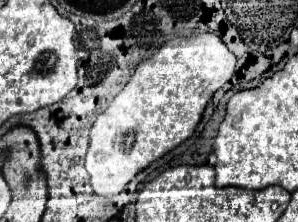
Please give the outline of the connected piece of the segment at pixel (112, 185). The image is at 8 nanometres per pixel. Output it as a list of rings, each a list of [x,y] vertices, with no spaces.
[[[197,34],[189,38],[173,38],[165,42],[151,58],[143,60],[127,86],[115,96],[107,110],[95,120],[91,128],[89,152],[85,158],[85,168],[91,176],[91,186],[95,194],[111,198],[119,194],[137,172],[147,168],[153,160],[171,152],[183,140],[187,140],[197,128],[207,102],[213,94],[225,86],[235,74],[235,56],[215,34]]]

